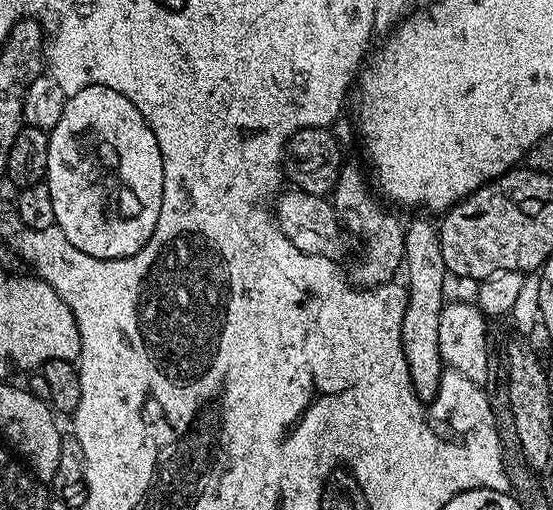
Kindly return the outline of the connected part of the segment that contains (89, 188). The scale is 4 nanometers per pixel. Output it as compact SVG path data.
M89 86L69 95L60 116L60 124L48 131L48 168L46 183L52 192L52 212L56 225L88 258L127 258L152 236L160 216L164 192L164 164L156 144L156 136L149 124L140 116L136 104L112 88Z

